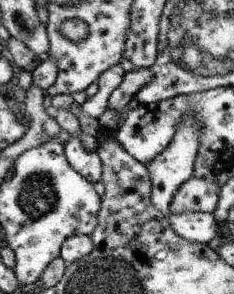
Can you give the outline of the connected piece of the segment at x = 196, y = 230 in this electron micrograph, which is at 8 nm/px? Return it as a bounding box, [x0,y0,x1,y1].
[167,212,217,244]

